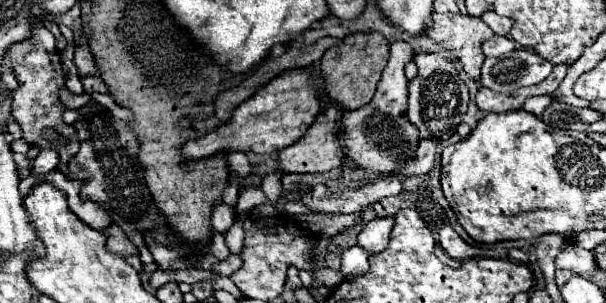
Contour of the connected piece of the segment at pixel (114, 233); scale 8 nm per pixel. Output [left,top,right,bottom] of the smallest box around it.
[107,226,137,256]

